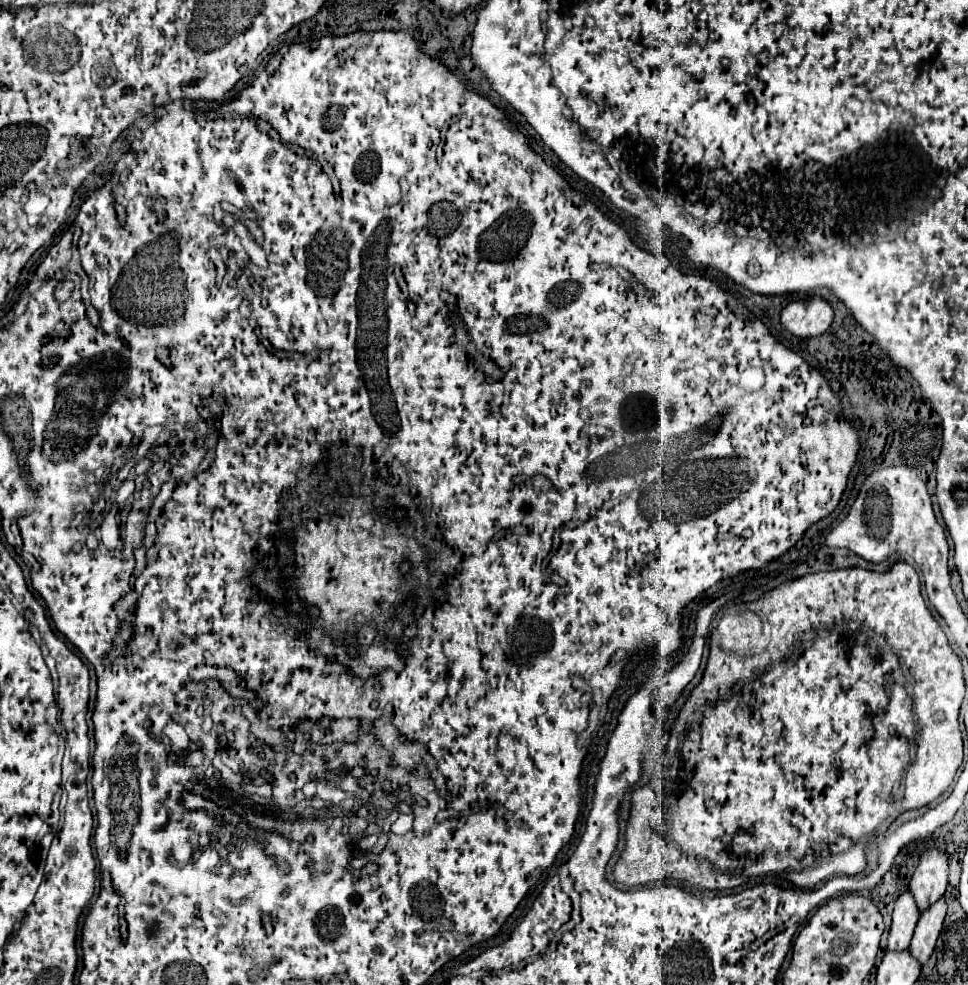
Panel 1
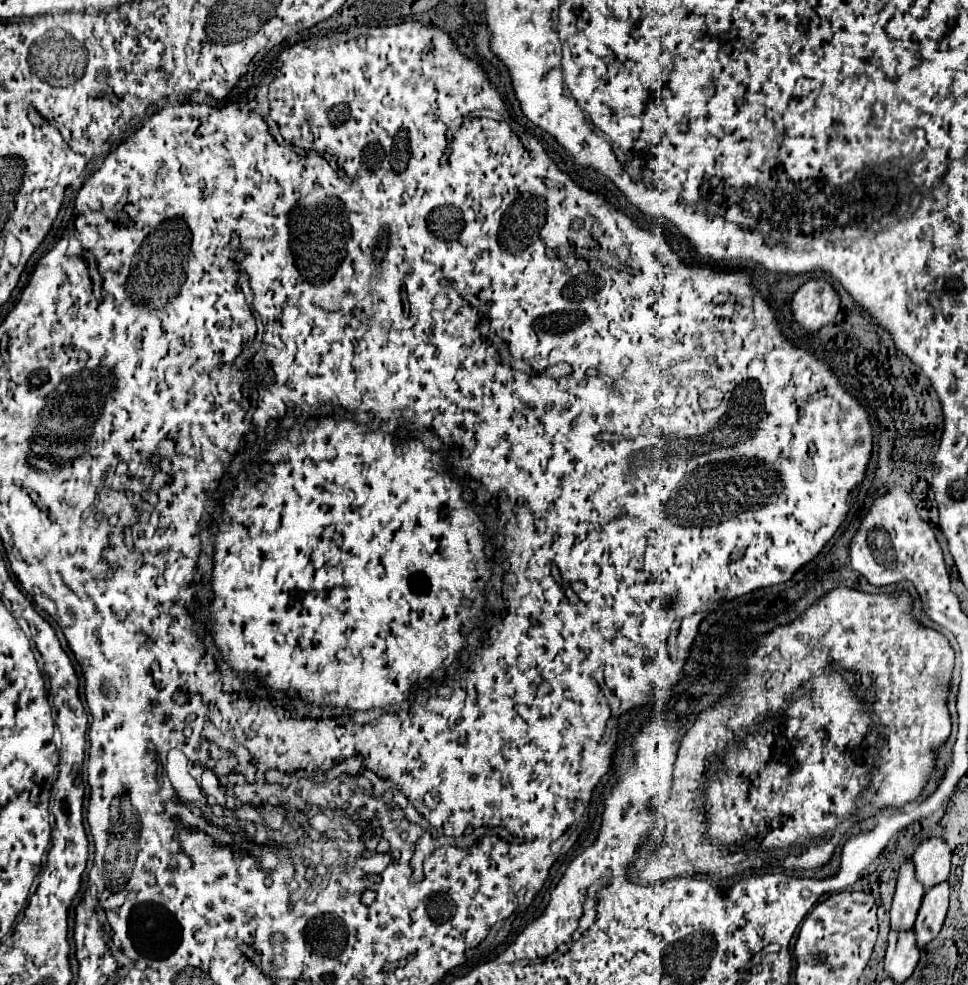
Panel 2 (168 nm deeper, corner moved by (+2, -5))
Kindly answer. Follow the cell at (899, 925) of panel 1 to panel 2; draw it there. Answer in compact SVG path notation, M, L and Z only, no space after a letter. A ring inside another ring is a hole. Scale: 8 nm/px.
M909 859L901 865L899 877L897 877L897 887L895 887L893 905L891 905L891 929L893 931L913 929L923 893L925 893L925 889L917 881L913 861Z

